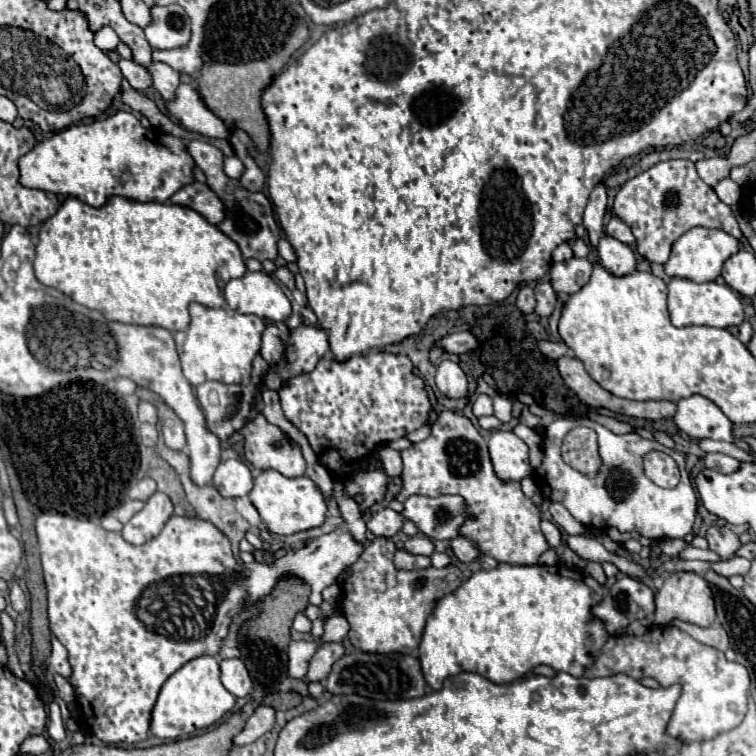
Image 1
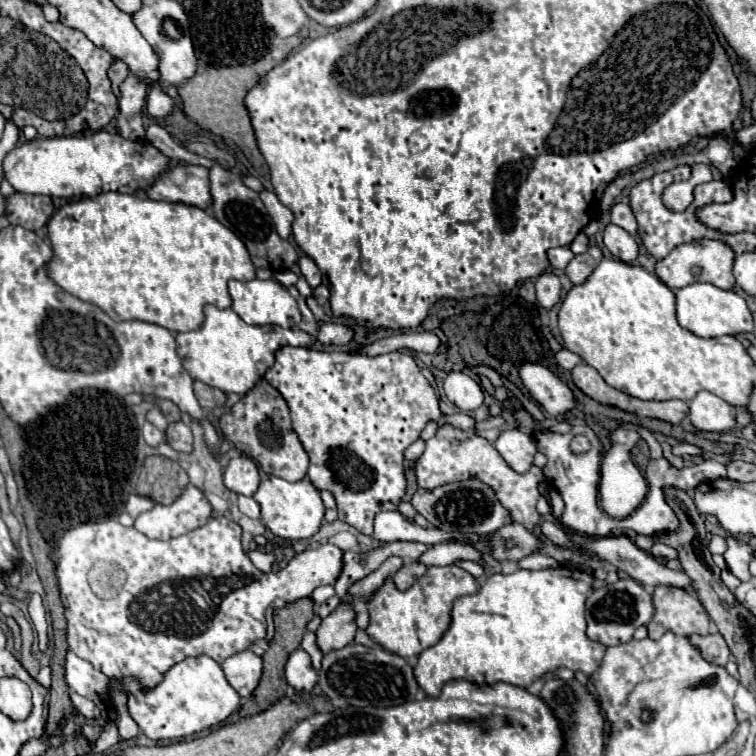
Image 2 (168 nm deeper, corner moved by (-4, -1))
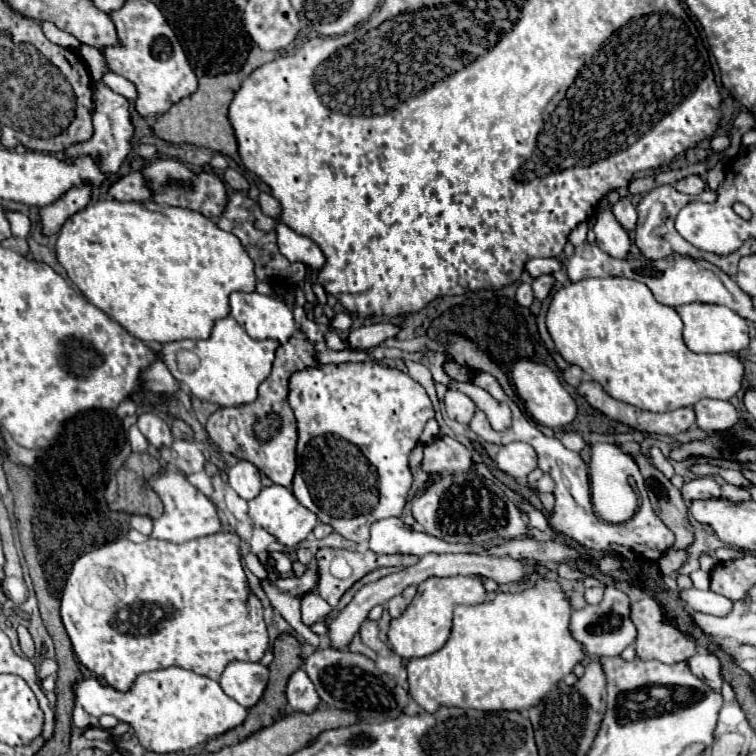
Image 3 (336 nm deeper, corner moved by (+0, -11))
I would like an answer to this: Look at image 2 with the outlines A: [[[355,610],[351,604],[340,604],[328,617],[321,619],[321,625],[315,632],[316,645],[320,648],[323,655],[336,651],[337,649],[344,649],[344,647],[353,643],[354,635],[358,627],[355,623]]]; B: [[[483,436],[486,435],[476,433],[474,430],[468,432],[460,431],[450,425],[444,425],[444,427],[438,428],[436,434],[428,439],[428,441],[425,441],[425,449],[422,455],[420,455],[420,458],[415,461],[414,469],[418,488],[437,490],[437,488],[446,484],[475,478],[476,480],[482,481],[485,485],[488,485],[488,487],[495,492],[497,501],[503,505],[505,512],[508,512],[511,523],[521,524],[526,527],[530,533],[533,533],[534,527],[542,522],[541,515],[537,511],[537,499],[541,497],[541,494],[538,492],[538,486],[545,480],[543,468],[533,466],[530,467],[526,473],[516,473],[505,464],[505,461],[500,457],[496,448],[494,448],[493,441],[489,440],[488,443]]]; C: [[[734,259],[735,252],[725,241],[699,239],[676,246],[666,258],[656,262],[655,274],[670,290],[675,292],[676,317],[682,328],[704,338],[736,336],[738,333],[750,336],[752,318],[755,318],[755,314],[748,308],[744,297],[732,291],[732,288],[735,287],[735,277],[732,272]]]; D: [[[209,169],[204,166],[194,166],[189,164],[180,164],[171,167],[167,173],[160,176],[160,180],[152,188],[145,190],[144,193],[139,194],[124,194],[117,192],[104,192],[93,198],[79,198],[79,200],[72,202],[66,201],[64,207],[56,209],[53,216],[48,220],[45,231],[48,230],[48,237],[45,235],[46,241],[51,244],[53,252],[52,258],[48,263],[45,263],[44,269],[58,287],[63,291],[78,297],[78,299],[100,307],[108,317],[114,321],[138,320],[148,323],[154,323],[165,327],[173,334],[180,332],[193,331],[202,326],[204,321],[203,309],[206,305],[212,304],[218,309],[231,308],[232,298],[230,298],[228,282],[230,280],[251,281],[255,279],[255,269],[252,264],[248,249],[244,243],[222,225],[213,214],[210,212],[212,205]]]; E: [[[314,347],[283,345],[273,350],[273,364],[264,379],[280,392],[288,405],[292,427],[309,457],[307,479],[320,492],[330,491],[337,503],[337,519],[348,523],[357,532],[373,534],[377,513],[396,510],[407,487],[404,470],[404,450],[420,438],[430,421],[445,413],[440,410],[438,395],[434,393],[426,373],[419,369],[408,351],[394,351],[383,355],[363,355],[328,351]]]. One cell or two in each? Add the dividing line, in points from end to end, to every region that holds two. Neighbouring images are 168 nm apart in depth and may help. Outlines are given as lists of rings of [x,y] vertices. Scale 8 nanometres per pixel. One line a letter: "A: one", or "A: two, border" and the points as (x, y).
A: one
B: one
C: two, border (731, 290), (721, 288), (709, 282), (698, 281), (681, 286), (674, 291)
D: two, border (143, 193), (152, 199), (183, 202), (209, 210)
E: one

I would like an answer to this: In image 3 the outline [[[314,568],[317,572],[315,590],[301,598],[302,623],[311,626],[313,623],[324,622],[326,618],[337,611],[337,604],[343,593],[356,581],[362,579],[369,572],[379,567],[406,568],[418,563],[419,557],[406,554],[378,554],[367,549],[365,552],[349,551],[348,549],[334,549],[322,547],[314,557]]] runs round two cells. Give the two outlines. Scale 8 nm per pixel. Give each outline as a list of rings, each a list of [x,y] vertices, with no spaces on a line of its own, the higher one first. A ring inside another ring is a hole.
[[[322,547],[314,557],[314,568],[317,572],[315,593],[320,595],[321,599],[332,606],[334,612],[337,611],[337,604],[343,593],[356,581],[362,579],[369,572],[379,569],[379,567],[406,568],[418,563],[419,557],[406,554],[378,554],[367,549],[365,552],[349,551],[348,549],[334,549],[332,547]]]
[[[315,591],[305,594],[301,598],[301,618],[302,623],[306,626],[311,626],[313,623],[324,622],[326,618],[335,613],[332,606],[321,599]]]

